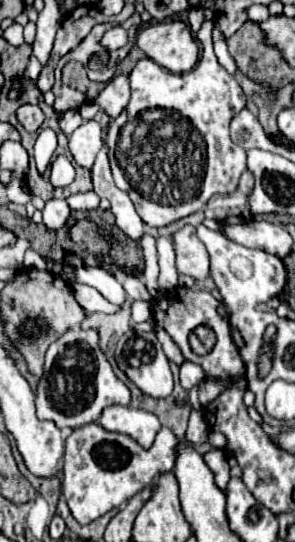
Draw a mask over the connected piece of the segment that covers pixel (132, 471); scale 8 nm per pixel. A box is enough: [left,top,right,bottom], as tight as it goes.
[61,411,207,525]

